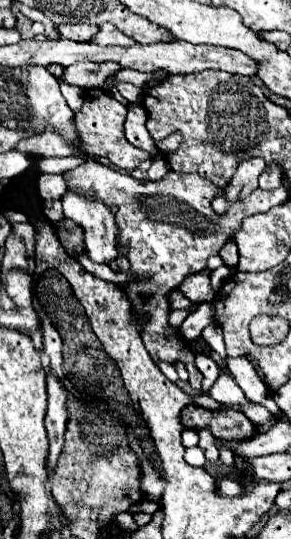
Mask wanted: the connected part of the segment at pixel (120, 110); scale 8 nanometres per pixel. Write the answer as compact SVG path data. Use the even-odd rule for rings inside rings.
M91 88L83 92L83 108L75 114L75 124L83 140L83 150L95 156L105 156L113 162L113 166L123 168L123 170L135 170L139 162L147 160L149 154L143 150L133 148L123 132L123 124L127 118L127 108L115 100L111 94L107 94L101 88Z

